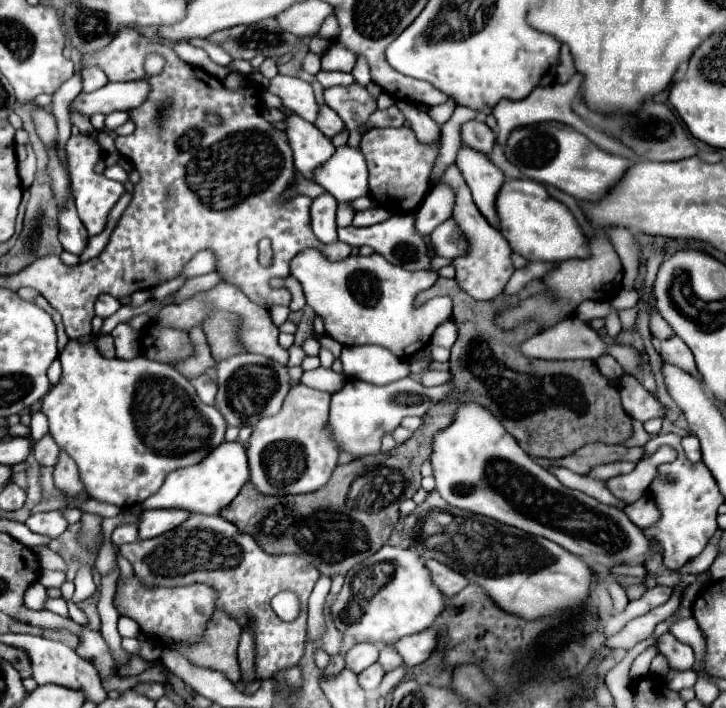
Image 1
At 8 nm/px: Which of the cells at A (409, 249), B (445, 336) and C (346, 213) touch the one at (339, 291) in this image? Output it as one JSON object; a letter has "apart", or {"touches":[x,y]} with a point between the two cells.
{"A":{"touches":[401,265]},"B":{"touches":[437,327]},"C":"apart"}

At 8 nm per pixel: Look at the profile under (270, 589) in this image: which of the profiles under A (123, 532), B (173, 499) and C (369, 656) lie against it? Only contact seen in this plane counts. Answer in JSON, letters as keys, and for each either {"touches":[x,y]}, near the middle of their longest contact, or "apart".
{"A":{"touches":[126,543]},"B":{"touches":[204,513]},"C":"apart"}

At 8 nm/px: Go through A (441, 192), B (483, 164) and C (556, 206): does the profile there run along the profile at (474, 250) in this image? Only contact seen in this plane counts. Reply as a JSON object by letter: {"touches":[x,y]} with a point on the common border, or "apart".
{"A":{"touches":[454,196]},"B":{"touches":[472,197]},"C":{"touches":[505,239]}}

